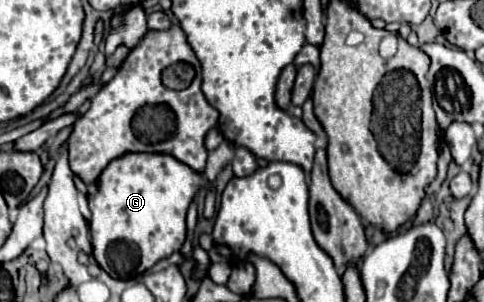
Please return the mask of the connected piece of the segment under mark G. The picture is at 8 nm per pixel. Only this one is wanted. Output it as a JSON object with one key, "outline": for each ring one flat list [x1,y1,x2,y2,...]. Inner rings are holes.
{"outline":[[125,153,111,161,95,183,97,191,87,195,95,261,107,273,137,279,157,261,179,251,185,241,187,209,203,183,203,173,195,173,189,165,163,153]]}

